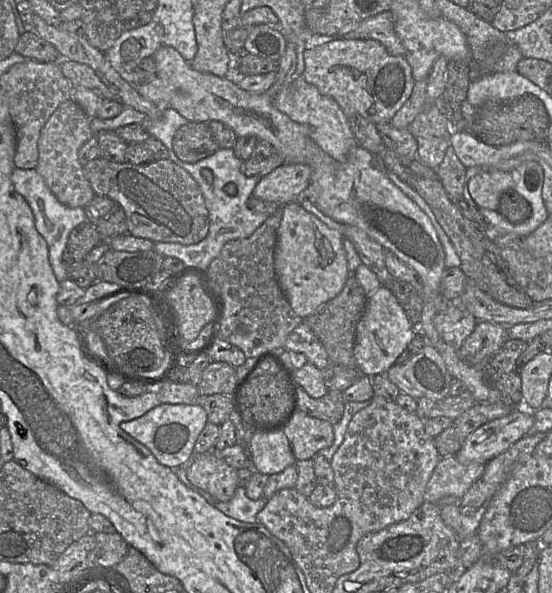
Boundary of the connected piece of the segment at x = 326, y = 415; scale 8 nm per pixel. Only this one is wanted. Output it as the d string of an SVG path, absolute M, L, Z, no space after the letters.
M298 386L296 393L298 408L307 415L331 424L342 418L346 401L341 391L328 391L326 395L314 399Z

